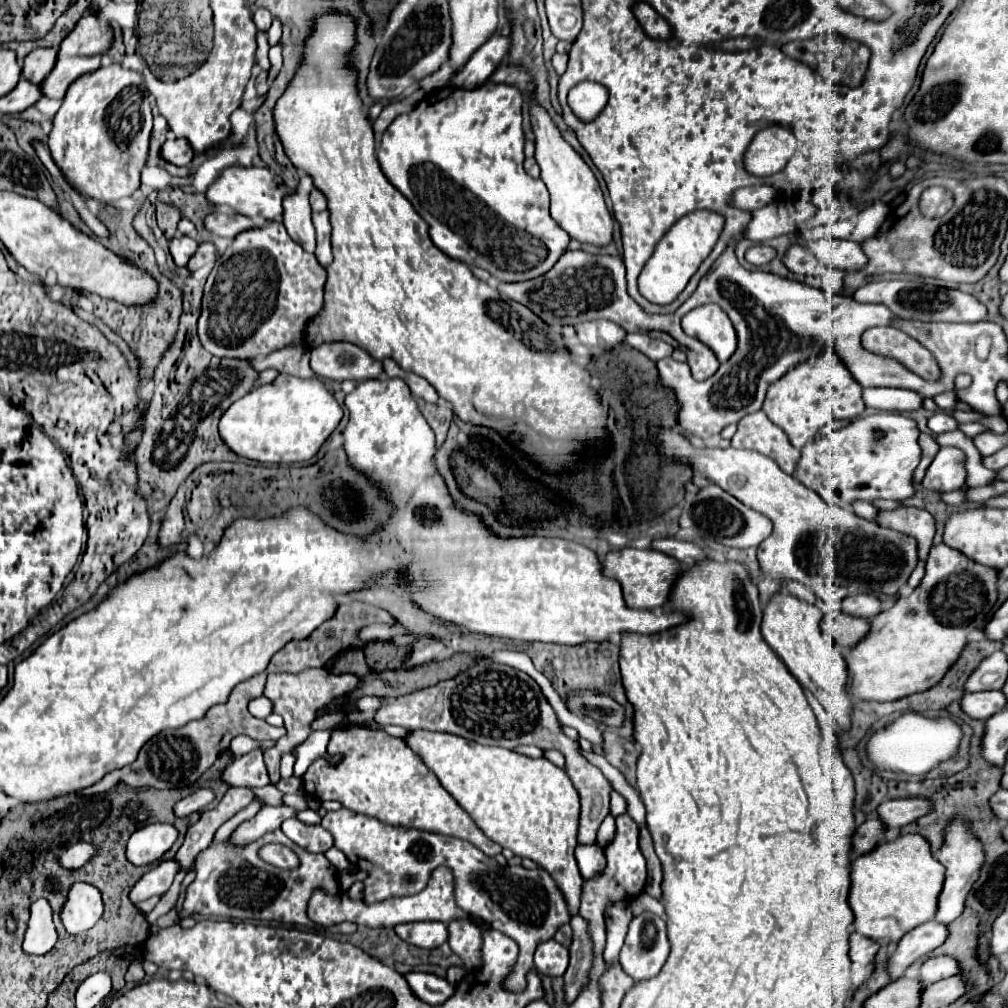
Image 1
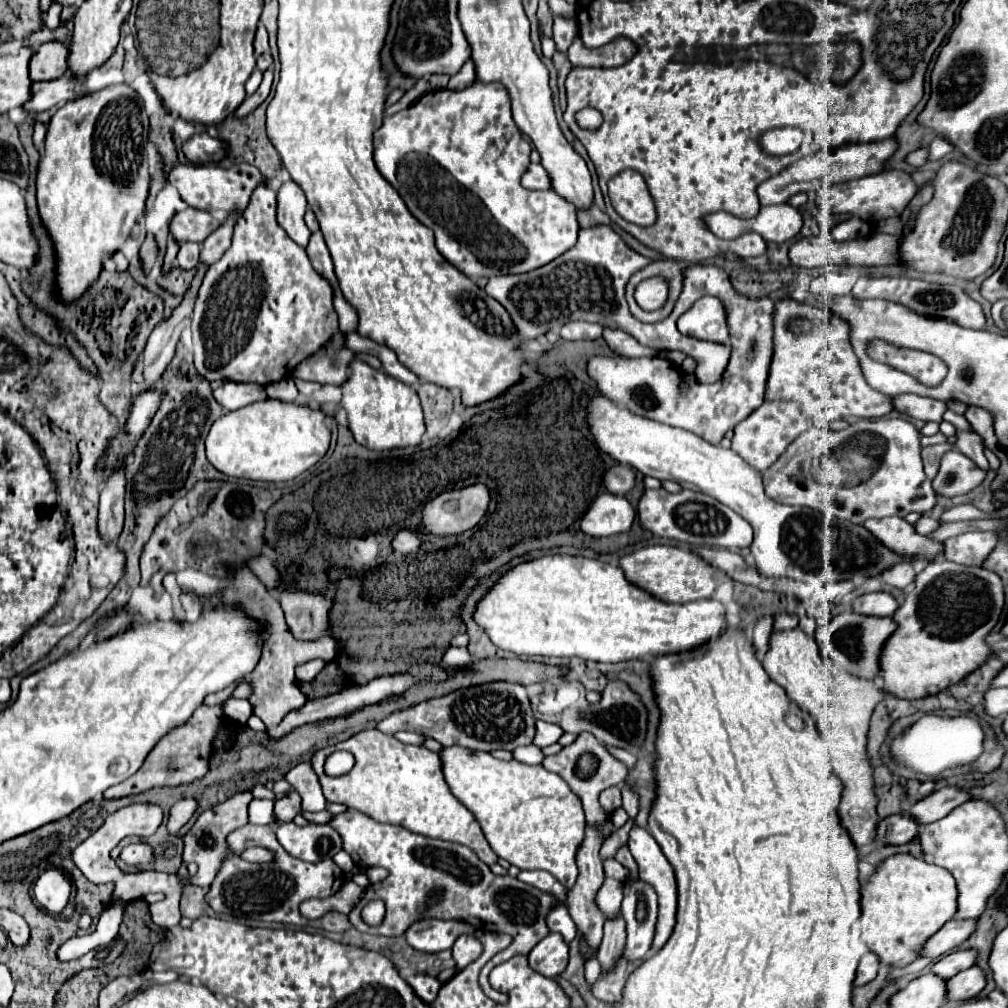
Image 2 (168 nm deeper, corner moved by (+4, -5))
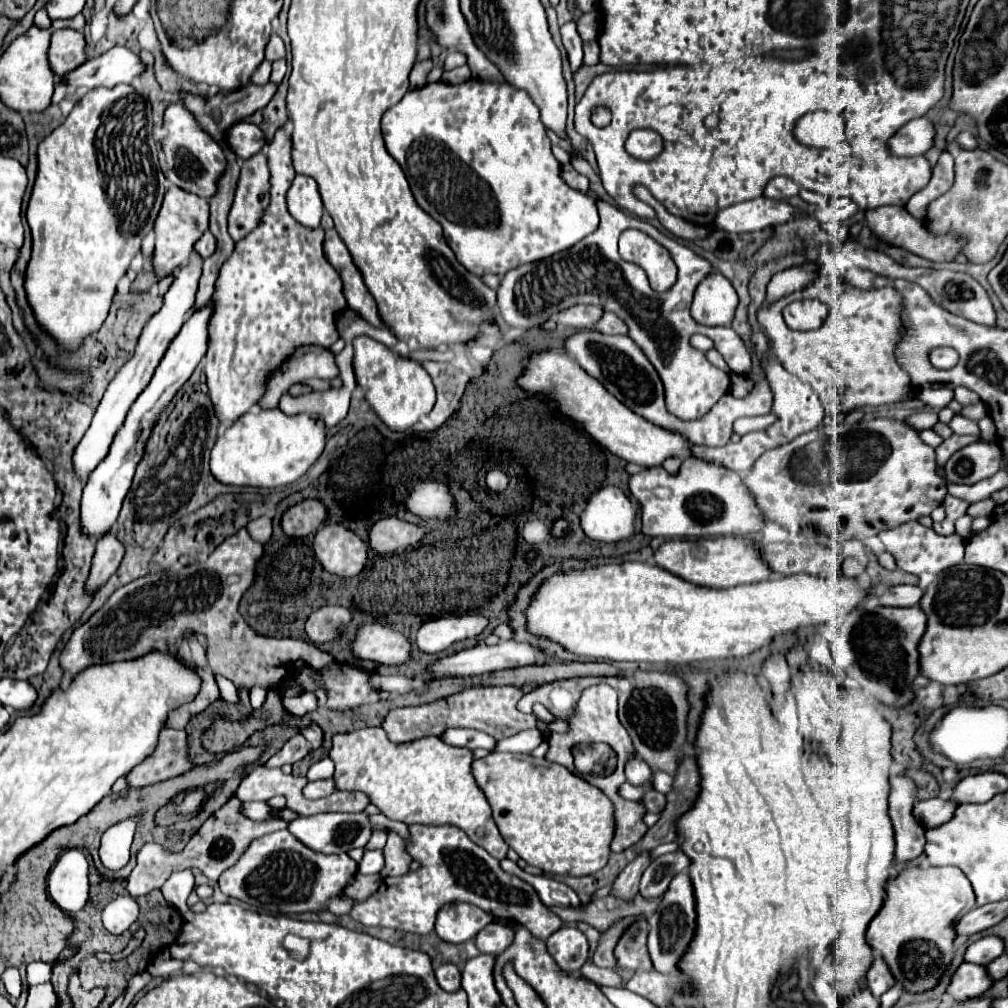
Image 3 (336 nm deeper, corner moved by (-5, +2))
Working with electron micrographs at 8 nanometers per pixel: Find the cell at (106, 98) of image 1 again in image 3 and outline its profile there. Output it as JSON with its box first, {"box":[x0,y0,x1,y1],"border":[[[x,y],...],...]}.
{"box":[26,85,164,349],"border":[[[116,85],[112,89],[92,89],[88,91],[70,111],[70,115],[64,119],[64,123],[60,127],[56,127],[38,147],[38,177],[34,183],[34,191],[28,203],[28,211],[26,211],[26,219],[28,225],[32,229],[32,239],[34,239],[34,247],[32,247],[32,259],[28,263],[26,269],[26,293],[28,293],[28,301],[34,309],[36,321],[48,329],[56,341],[60,345],[64,345],[66,349],[78,349],[84,341],[84,337],[88,337],[92,331],[98,331],[100,325],[104,323],[112,297],[116,293],[116,283],[118,279],[126,273],[130,261],[134,259],[134,255],[140,251],[140,243],[144,239],[144,235],[148,233],[148,229],[154,225],[160,205],[162,205],[162,197],[164,197],[164,173],[160,169],[160,161],[158,161],[158,147],[156,141],[152,137],[152,113],[148,109],[146,99],[130,85]]]}

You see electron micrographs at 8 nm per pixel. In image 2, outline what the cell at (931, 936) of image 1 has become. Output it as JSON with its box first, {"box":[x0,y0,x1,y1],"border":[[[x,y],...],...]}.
{"box":[921,920,975,958],"border":[[[949,920],[937,934],[933,934],[933,938],[927,940],[921,954],[939,958],[955,950],[959,944],[963,944],[973,930],[975,930],[975,920]]]}

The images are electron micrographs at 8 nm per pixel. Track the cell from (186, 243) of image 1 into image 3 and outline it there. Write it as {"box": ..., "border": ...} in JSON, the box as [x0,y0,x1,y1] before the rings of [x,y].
{"box":[194,231,216,259],"border":[[[206,231],[206,233],[200,237],[200,241],[196,241],[196,245],[194,245],[194,251],[196,251],[202,259],[210,257],[214,249],[216,249],[216,239],[214,239],[214,235],[212,235],[210,231]]]}

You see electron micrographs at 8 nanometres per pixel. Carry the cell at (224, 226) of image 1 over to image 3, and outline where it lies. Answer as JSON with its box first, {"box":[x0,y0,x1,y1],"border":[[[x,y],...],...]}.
{"box":[154,187,210,277],"border":[[[172,187],[162,203],[160,215],[156,219],[156,247],[154,247],[154,271],[158,277],[170,275],[180,265],[188,261],[188,255],[192,253],[192,245],[202,237],[202,233],[208,229],[208,217],[210,217],[210,205],[208,201],[200,199],[198,195],[180,191],[178,187]]]}

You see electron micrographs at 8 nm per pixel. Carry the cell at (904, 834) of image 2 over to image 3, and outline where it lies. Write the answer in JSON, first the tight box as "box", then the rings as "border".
{"box":[914,797,956,829],"border":[[[940,797],[920,801],[914,805],[914,819],[918,823],[922,823],[926,829],[940,827],[942,823],[946,823],[952,817],[954,807],[956,805],[950,799],[940,799]]]}

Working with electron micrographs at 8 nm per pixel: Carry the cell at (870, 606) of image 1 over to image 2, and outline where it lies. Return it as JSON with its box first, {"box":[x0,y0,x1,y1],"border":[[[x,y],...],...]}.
{"box":[853,592,897,616],"border":[[[871,592],[859,596],[853,602],[853,610],[867,616],[893,616],[897,610],[897,600],[889,592]]]}

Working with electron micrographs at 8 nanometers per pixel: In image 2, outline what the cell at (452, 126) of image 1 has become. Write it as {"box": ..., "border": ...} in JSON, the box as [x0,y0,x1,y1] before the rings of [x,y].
{"box":[375,80,579,280],"border":[[[475,80],[465,90],[431,90],[431,92],[427,92],[413,106],[399,110],[393,116],[385,116],[383,126],[375,132],[375,164],[377,164],[379,172],[399,192],[399,196],[407,204],[409,212],[421,224],[429,226],[435,232],[435,244],[437,244],[437,250],[443,254],[443,258],[447,262],[451,262],[457,270],[461,270],[465,276],[469,276],[471,280],[477,280],[481,276],[491,278],[491,276],[499,276],[499,274],[523,274],[523,272],[535,270],[539,266],[545,266],[553,258],[561,256],[563,252],[567,252],[577,242],[579,220],[577,220],[575,206],[571,206],[571,202],[567,202],[565,198],[557,198],[557,194],[553,194],[553,192],[527,190],[527,188],[521,186],[521,176],[525,174],[525,170],[531,162],[529,154],[531,154],[531,146],[523,138],[521,130],[517,128],[517,124],[511,116],[511,98],[509,98],[507,90],[503,88],[503,84],[483,84],[479,80]]]}

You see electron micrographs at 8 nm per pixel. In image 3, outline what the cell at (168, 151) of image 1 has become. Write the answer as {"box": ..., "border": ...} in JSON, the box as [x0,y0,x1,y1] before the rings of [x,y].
{"box":[224,121,266,159],"border":[[[240,121],[236,125],[232,125],[226,133],[224,133],[224,141],[228,141],[228,147],[232,149],[232,153],[238,159],[248,159],[252,155],[256,155],[258,151],[262,151],[266,139],[264,133],[246,121]]]}

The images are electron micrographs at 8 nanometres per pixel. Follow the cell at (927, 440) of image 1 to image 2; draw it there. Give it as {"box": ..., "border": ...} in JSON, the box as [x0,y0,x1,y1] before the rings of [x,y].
{"box":[923,442,955,480],"border":[[[945,442],[945,444],[937,444],[937,446],[927,446],[923,448],[923,464],[925,464],[925,474],[929,480],[935,478],[937,470],[939,470],[939,462],[941,462],[941,456],[949,450],[953,450],[955,446],[951,442]]]}

